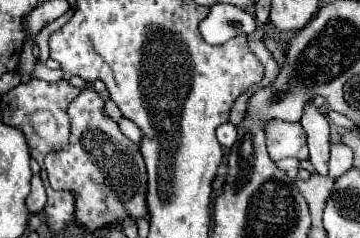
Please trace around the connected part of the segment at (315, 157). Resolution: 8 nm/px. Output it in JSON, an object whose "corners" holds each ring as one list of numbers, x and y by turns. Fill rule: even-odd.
{"corners":[[312,100,306,102,302,120,304,130,308,134,308,148,310,148,310,162,314,170,322,176,328,174,328,148,330,148,330,128,328,128,328,118,324,112,314,106]]}

